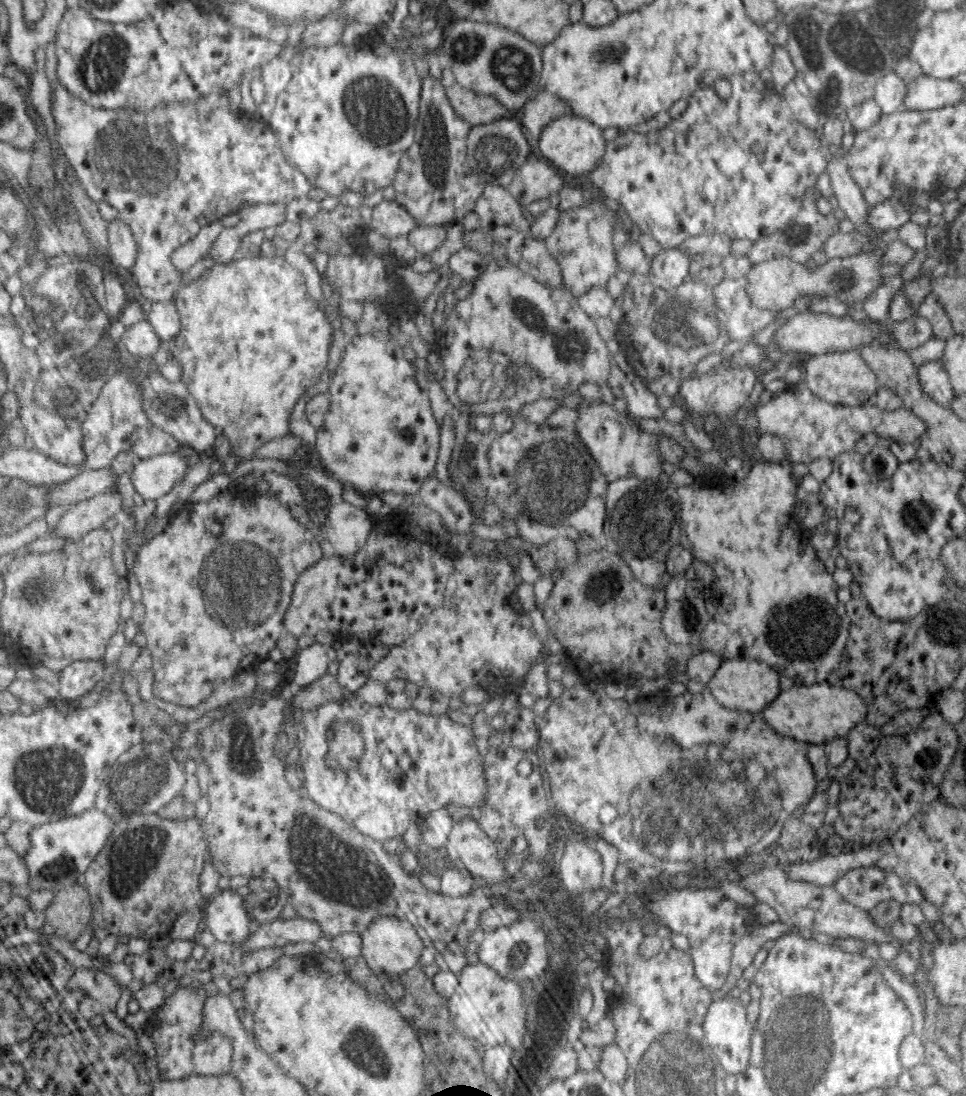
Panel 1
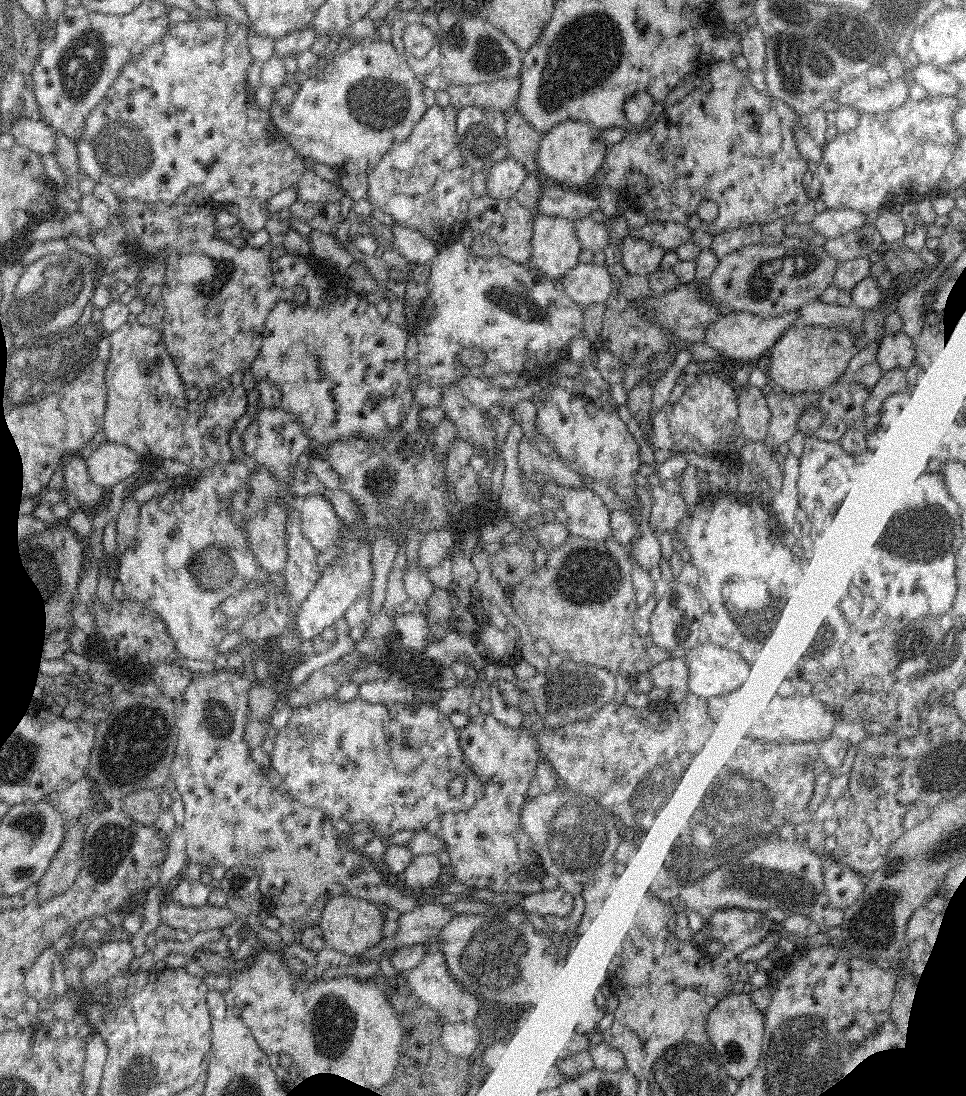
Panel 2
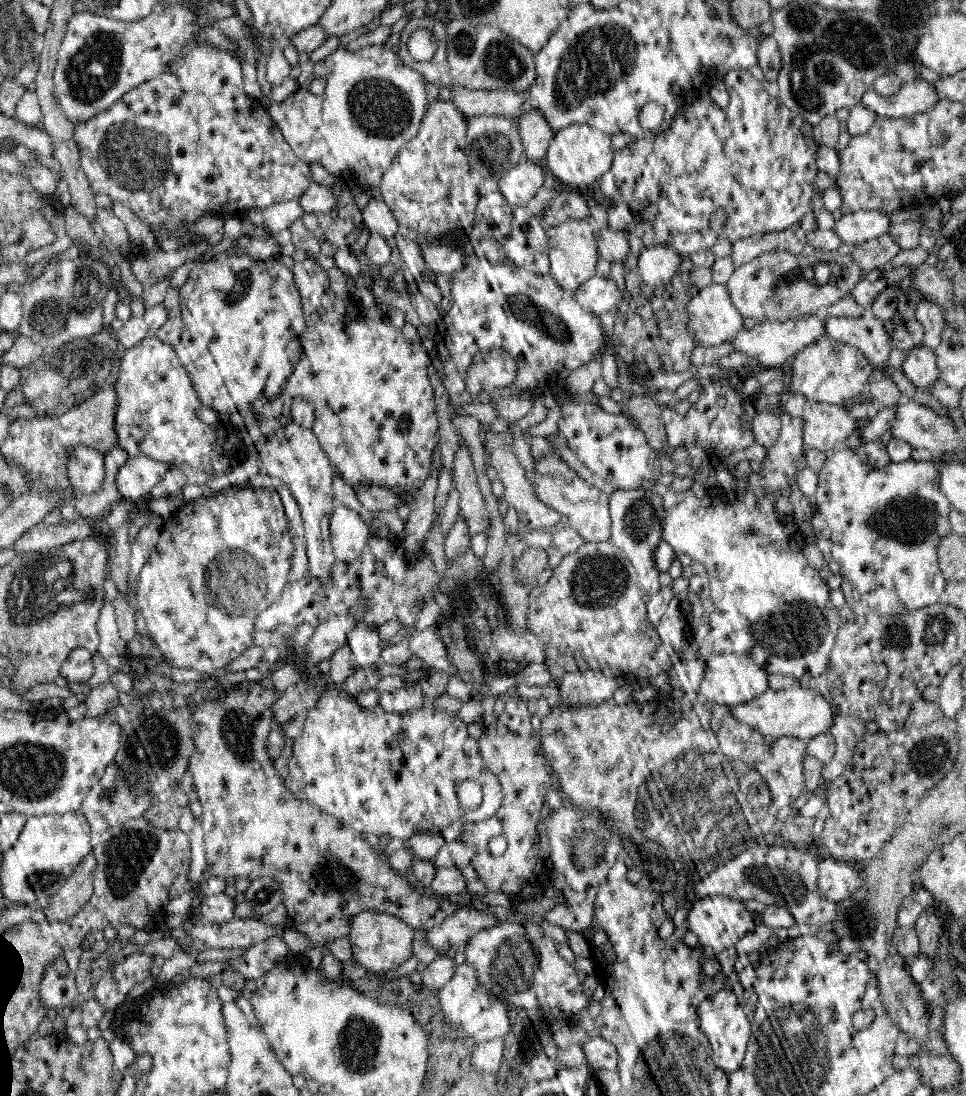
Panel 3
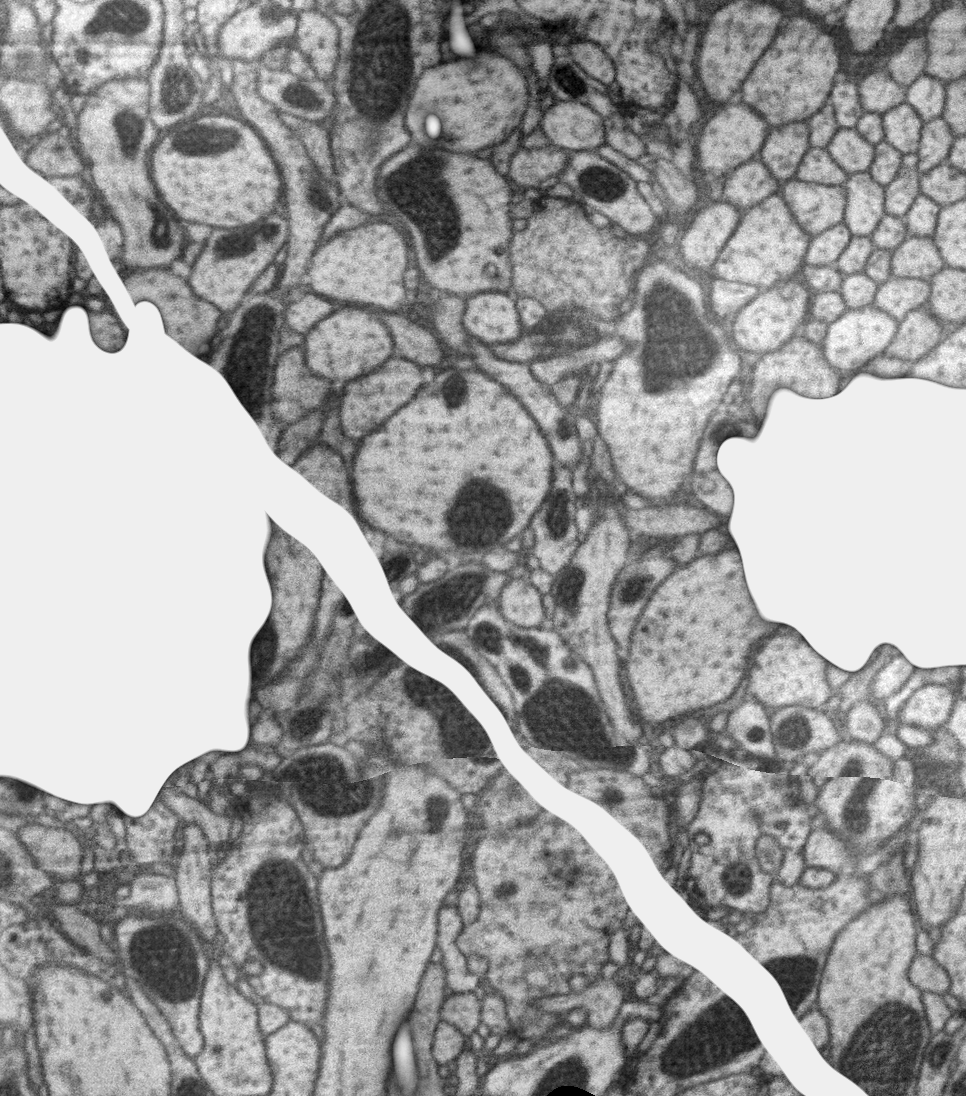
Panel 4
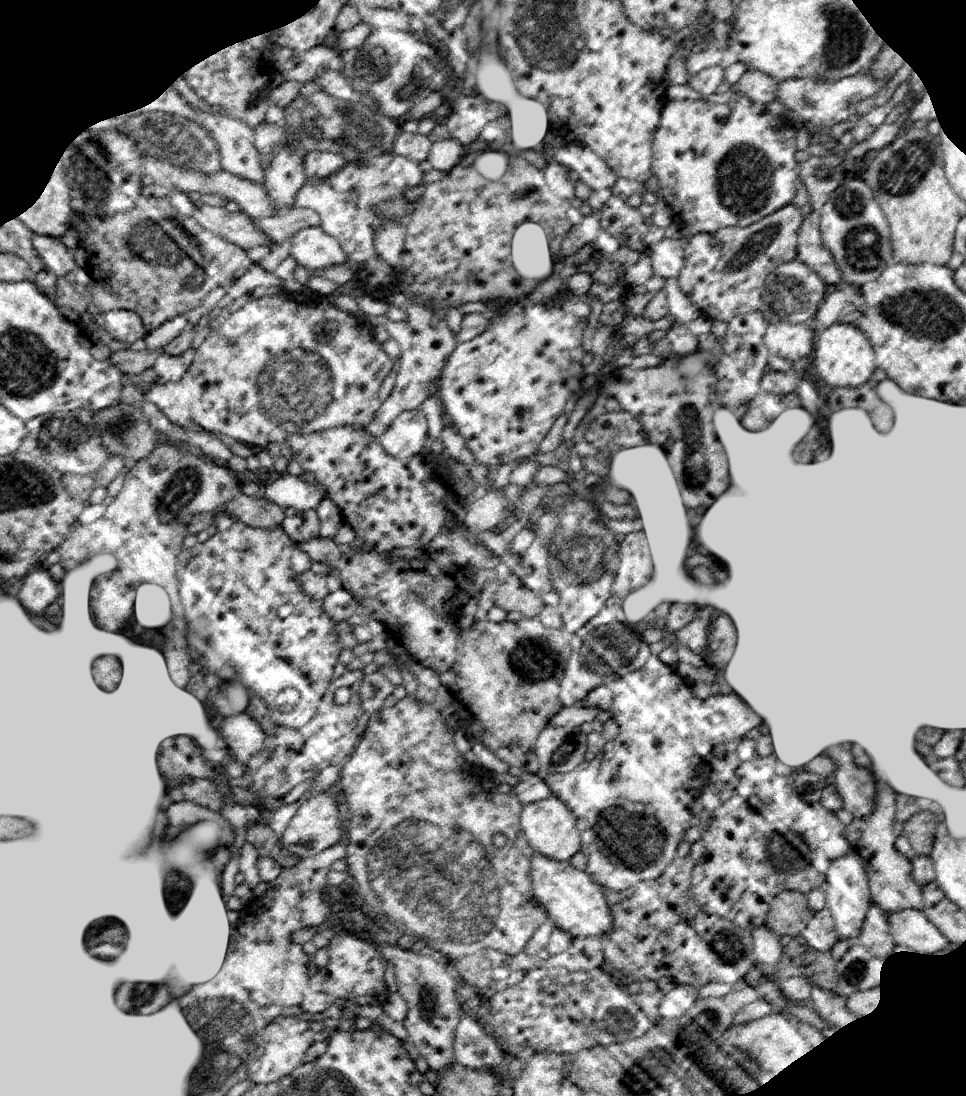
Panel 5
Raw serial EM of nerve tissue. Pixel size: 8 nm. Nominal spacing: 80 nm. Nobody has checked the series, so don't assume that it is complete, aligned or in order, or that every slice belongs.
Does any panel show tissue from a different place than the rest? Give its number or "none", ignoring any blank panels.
4

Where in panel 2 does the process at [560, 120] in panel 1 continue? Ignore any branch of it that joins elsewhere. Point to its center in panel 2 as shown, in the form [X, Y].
[572, 153]

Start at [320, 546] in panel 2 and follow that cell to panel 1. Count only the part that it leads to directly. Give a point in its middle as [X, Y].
[347, 528]

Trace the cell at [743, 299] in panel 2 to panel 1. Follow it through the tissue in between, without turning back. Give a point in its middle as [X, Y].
[775, 285]

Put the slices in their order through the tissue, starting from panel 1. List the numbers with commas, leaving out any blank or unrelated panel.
1, 5, 3, 2

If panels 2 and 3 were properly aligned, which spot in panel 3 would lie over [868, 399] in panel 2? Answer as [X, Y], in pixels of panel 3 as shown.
[886, 410]

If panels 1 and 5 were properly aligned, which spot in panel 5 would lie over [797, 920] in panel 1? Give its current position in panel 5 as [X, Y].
[410, 1029]

